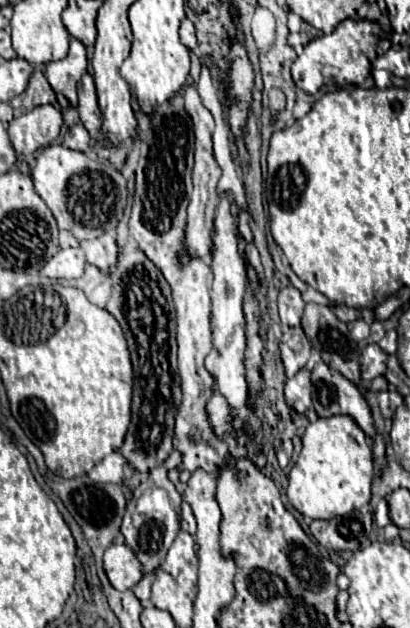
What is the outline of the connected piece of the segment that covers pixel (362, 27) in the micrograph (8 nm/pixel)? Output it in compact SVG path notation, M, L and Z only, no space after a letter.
M349 17L341 21L333 33L329 35L319 35L313 41L309 41L301 53L301 57L293 63L291 75L297 87L301 87L305 93L317 93L317 89L325 83L323 77L323 67L333 67L335 69L335 83L345 87L345 85L363 85L367 75L371 73L371 59L365 55L365 47L371 43L379 41L381 27L377 21L369 19L355 19Z

